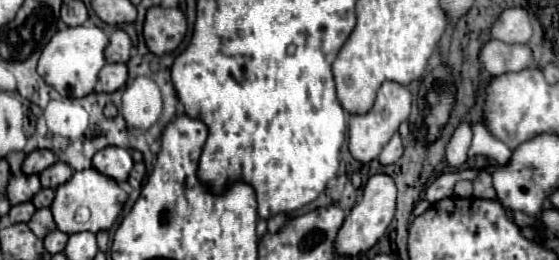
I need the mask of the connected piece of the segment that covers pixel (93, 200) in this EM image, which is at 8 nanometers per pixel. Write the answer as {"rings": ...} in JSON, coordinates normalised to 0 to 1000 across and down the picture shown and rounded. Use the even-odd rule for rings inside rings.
{"rings":[[[159,646],[159,654],[134,662],[120,708],[109,708],[98,731],[98,769],[91,785],[91,815],[95,815],[102,877],[116,900],[134,900],[134,892],[148,892],[148,885],[177,892],[177,885],[195,885],[202,869],[202,854],[213,831],[224,769],[227,769],[227,746],[213,723],[213,708],[206,708],[191,677],[177,669],[170,646]],[[141,792],[156,792],[163,808],[163,846],[156,862],[138,862],[131,846],[134,808]]]}

